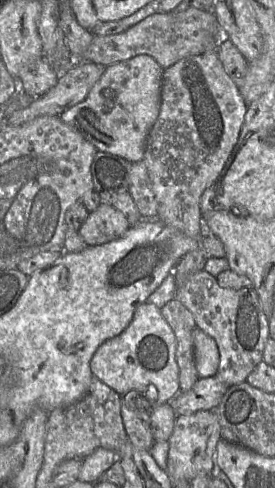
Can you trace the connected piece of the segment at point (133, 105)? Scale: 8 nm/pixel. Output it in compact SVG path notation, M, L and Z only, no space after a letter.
M138 55L105 67L87 97L59 115L98 151L122 157L131 163L144 160L148 134L161 107L164 68L151 56Z

